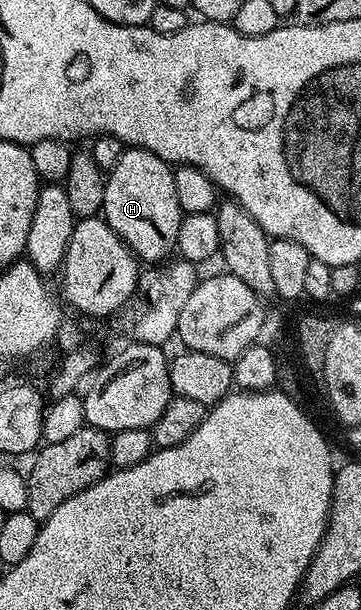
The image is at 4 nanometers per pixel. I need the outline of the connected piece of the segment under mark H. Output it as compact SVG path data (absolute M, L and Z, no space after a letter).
M127 147L120 154L120 162L116 162L116 166L109 169L106 176L101 215L104 217L106 224L112 226L112 230L129 246L130 251L134 253L139 261L165 261L167 259L165 256L169 252L173 253L178 247L180 222L184 215L180 202L176 202L174 168L148 150Z

